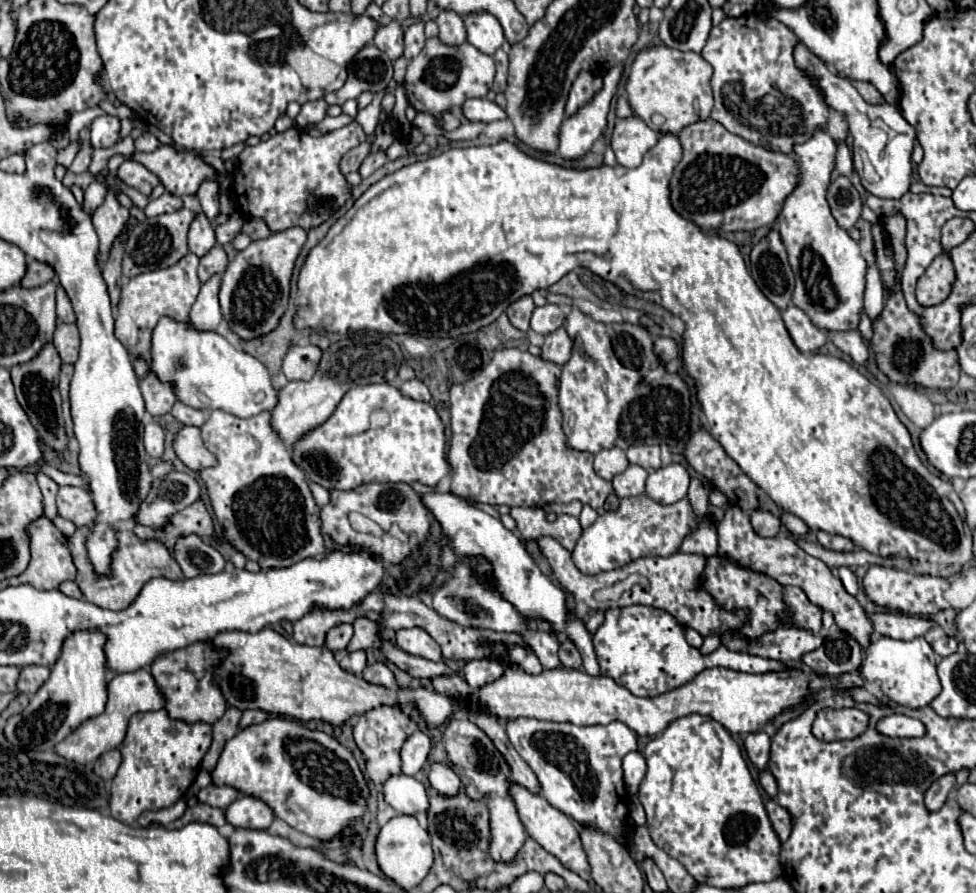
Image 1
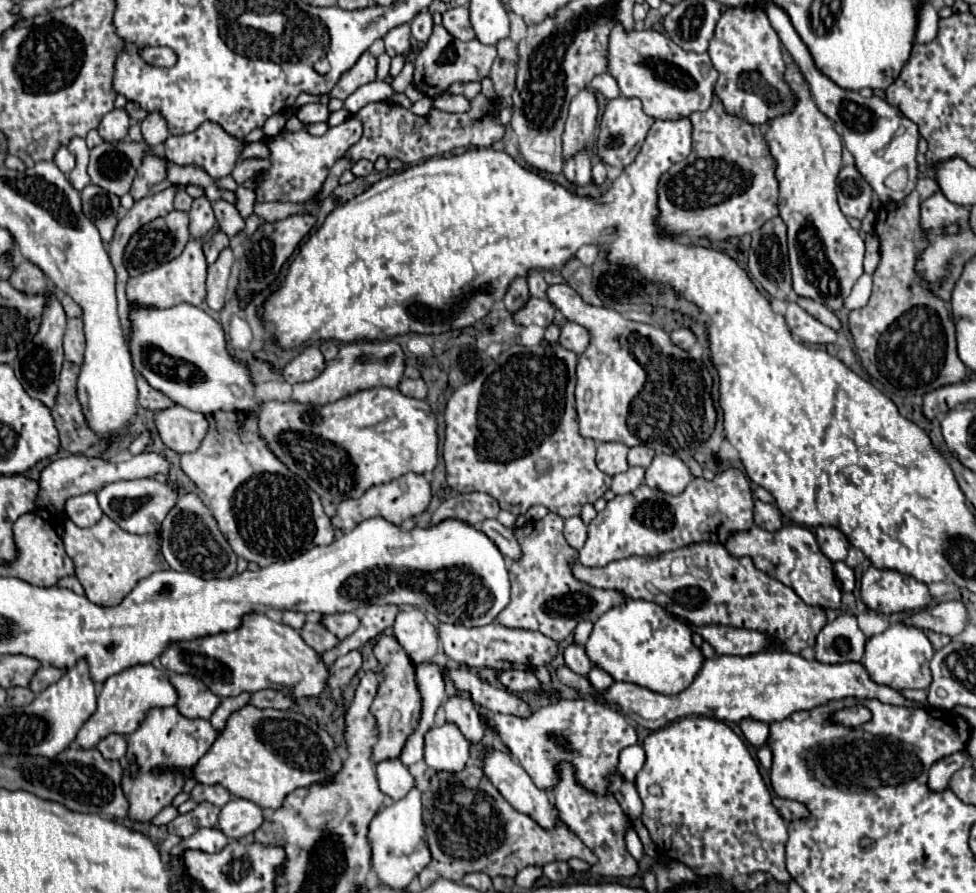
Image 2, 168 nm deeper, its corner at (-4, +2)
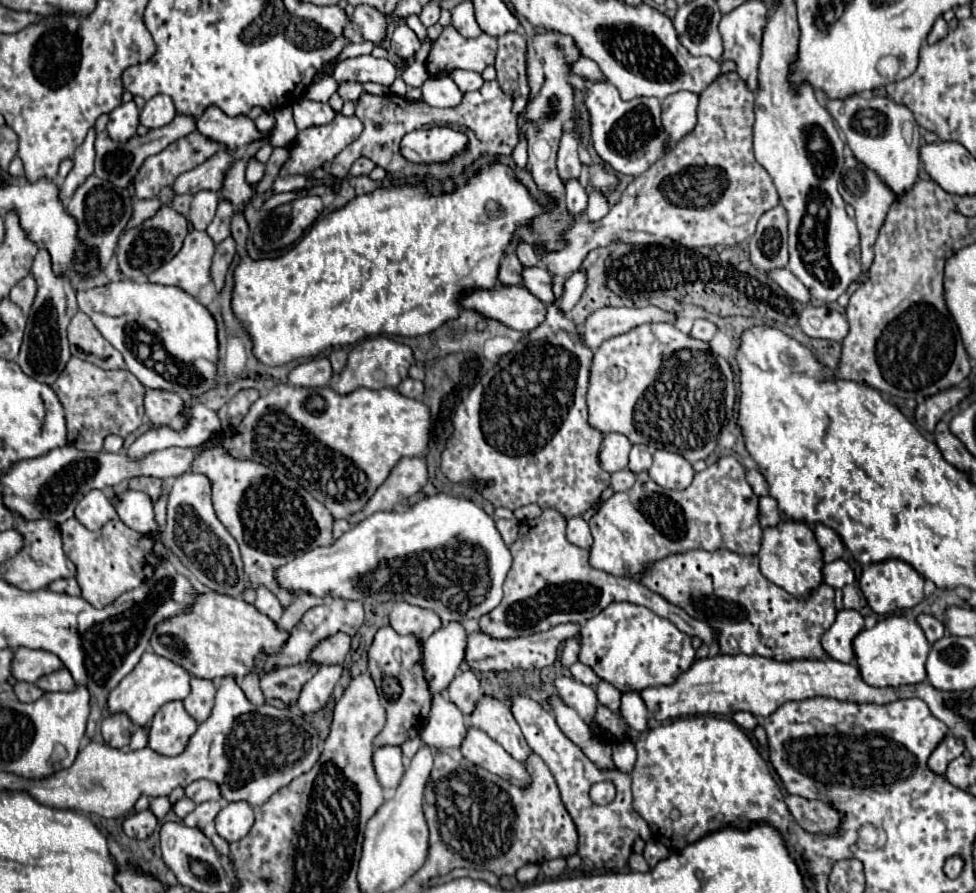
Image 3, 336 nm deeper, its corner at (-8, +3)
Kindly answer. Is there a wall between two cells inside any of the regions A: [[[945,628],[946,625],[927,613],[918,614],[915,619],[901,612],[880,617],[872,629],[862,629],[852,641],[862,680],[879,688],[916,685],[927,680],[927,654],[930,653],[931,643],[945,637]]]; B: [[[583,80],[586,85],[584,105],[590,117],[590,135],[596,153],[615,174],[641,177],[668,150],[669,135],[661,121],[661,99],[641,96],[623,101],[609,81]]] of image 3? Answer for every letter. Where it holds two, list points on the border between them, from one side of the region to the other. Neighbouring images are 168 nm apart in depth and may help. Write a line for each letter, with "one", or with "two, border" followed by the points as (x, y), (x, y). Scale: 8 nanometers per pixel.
A: two, border (915, 619), (918, 627), (930, 643)
B: one

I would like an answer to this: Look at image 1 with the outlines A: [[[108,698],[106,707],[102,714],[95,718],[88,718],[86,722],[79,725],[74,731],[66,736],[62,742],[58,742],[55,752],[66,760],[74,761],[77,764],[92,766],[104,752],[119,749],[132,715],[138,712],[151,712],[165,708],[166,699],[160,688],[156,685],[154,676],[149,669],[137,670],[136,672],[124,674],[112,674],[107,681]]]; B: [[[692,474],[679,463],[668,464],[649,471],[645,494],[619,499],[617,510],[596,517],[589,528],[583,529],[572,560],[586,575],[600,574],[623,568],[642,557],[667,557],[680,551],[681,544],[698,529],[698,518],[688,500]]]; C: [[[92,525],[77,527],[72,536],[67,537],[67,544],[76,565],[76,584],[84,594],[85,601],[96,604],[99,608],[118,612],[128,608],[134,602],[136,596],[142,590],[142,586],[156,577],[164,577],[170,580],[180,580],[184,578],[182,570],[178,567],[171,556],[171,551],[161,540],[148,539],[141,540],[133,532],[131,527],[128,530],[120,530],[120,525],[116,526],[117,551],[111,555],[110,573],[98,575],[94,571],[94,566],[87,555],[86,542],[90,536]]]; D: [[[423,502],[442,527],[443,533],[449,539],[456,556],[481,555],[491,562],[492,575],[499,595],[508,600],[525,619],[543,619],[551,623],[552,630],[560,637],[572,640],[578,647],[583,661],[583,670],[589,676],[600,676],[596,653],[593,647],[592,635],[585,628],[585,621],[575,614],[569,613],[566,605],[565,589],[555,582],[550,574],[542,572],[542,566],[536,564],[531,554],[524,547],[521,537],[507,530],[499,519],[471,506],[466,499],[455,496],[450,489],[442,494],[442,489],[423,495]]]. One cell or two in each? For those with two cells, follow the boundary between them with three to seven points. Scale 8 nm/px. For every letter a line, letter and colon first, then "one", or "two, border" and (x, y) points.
A: one
B: two, border (645, 494), (655, 501), (666, 504), (673, 503), (684, 496), (686, 497)
C: one
D: one

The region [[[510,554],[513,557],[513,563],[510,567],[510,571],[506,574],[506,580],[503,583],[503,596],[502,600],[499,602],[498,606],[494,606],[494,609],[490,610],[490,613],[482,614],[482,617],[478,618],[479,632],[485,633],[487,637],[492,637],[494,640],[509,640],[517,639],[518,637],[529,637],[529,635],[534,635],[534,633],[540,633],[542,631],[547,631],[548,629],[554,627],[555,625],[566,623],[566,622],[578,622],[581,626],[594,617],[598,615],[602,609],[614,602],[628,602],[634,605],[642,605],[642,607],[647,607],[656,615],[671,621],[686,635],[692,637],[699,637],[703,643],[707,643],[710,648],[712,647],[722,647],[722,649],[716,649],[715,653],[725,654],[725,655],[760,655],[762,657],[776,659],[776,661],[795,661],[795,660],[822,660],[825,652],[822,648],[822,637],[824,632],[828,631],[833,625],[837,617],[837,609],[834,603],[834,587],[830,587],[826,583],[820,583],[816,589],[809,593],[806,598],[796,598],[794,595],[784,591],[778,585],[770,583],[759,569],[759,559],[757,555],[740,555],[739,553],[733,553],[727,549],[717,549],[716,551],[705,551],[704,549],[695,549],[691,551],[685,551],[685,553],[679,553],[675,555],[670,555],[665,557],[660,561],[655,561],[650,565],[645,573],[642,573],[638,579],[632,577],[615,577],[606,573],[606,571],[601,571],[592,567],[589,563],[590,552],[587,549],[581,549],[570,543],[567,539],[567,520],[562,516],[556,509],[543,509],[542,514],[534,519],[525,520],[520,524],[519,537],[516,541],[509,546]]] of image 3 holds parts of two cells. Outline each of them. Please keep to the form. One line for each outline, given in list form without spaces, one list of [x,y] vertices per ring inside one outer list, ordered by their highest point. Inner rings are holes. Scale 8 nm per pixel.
[[[543,509],[542,514],[520,524],[519,537],[509,546],[513,563],[503,583],[503,596],[498,606],[478,618],[479,632],[494,640],[529,637],[555,625],[578,622],[581,626],[614,602],[628,602],[647,607],[656,615],[671,621],[686,635],[699,637],[710,648],[717,644],[714,629],[686,611],[666,601],[662,595],[632,577],[615,577],[592,567],[590,552],[567,539],[567,520],[556,509]]]
[[[695,549],[665,557],[650,565],[638,578],[639,583],[650,591],[662,595],[666,601],[686,611],[690,617],[699,619],[714,629],[717,638],[715,653],[725,655],[760,655],[776,661],[822,660],[825,652],[822,637],[837,617],[834,603],[834,587],[820,583],[806,598],[796,598],[778,585],[770,583],[759,569],[757,555],[740,555],[727,549],[705,551]]]

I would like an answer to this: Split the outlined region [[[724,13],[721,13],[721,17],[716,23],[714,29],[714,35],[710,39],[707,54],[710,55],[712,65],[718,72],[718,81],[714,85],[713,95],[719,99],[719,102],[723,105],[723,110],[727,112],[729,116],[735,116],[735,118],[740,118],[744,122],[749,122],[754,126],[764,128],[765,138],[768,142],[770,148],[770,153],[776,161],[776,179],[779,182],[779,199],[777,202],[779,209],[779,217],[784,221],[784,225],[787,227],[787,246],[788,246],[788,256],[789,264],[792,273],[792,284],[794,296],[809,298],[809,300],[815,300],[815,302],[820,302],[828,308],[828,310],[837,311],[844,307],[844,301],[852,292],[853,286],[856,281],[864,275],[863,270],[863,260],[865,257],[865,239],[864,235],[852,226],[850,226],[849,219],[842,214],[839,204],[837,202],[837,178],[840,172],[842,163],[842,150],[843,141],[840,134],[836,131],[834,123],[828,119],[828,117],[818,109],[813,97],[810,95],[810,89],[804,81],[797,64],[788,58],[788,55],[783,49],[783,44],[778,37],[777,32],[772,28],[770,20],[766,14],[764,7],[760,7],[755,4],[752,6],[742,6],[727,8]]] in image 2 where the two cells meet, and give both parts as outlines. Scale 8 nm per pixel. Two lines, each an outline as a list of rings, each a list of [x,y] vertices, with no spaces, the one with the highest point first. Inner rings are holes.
[[[755,4],[727,9],[721,13],[707,49],[712,65],[718,72],[718,81],[714,85],[713,95],[719,99],[723,110],[729,116],[735,116],[744,122],[765,128],[775,118],[789,114],[797,104],[796,95],[785,78],[788,55],[783,49],[777,32],[772,28],[764,7]]]
[[[790,58],[786,61],[786,82],[789,82],[790,88],[795,93],[797,104],[789,114],[770,121],[764,131],[770,153],[776,161],[776,179],[779,182],[777,205],[779,217],[787,227],[788,256],[794,296],[815,300],[826,306],[828,310],[837,311],[844,307],[844,301],[850,296],[856,281],[864,275],[865,239],[859,230],[850,226],[849,219],[842,214],[837,202],[837,178],[843,167],[842,138],[836,131],[834,123],[816,106],[797,64]]]

